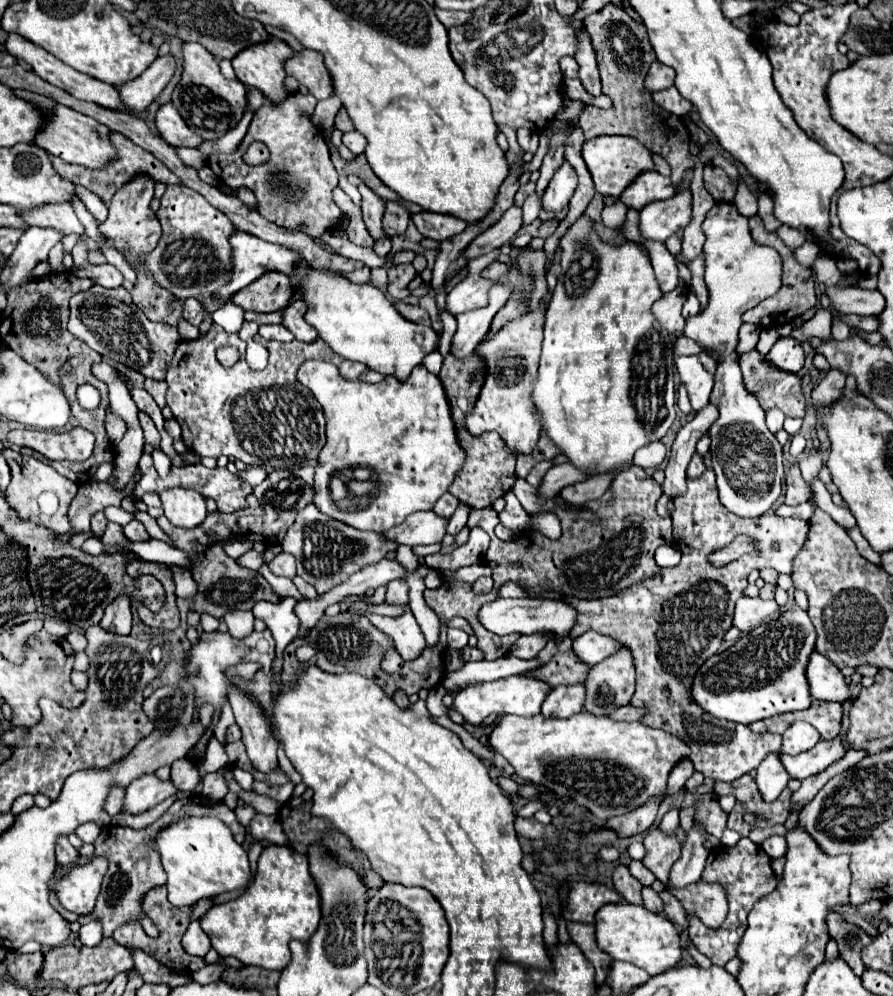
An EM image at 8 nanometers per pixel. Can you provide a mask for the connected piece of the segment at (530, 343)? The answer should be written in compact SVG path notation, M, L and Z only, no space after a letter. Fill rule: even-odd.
M550 292L542 298L540 308L524 314L516 320L508 320L496 336L484 340L476 354L486 362L486 378L484 388L480 390L480 396L472 408L472 412L464 418L466 430L470 434L484 434L484 432L498 432L510 450L518 454L528 454L536 448L538 436L540 436L540 422L536 420L536 408L532 408L532 384L538 376L538 360L540 360L540 348L542 348L542 326L545 322L545 312L550 302Z

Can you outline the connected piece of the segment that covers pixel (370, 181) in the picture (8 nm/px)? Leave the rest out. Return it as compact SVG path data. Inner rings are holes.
M330 146L330 156L332 156L332 164L334 164L334 168L338 170L338 174L344 174L344 176L356 174L356 176L358 176L368 188L372 188L380 198L386 198L386 200L400 200L400 196L398 196L394 190L390 190L388 186L384 186L384 184L380 182L380 178L372 172L372 168L368 166L364 154L356 156L354 162L346 162L346 160L342 160L342 158L338 156L338 150Z

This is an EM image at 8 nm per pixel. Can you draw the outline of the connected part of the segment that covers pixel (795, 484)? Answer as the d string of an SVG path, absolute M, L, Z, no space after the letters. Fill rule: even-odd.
M792 464L788 470L788 476L786 476L786 500L784 500L784 504L798 506L802 502L808 502L810 496L812 496L812 490L804 482L798 464Z

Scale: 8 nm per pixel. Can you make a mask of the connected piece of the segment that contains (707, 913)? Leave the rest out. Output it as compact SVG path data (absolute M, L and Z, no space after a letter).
M704 880L688 885L688 888L670 889L680 900L686 914L698 916L708 928L718 928L728 914L728 900L720 884L708 884Z

